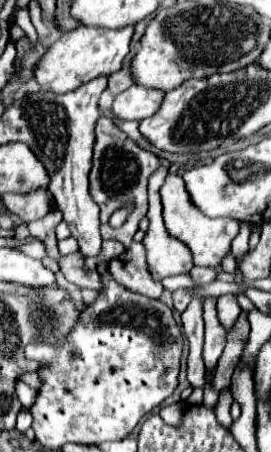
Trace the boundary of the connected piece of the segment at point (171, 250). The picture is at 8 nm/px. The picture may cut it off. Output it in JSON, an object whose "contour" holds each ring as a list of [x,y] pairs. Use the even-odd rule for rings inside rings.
{"contour":[[[161,159],[161,167],[157,167],[157,171],[149,177],[149,213],[147,213],[147,217],[149,217],[151,225],[149,225],[149,231],[147,231],[145,239],[143,239],[143,245],[147,247],[147,263],[149,263],[151,273],[153,273],[155,279],[165,279],[165,277],[169,277],[169,275],[189,273],[191,267],[193,267],[193,261],[191,261],[191,255],[189,255],[187,247],[185,247],[181,241],[177,241],[175,237],[171,237],[171,235],[167,233],[167,229],[165,229],[165,223],[163,223],[163,213],[161,213],[163,207],[161,207],[159,189],[161,189],[161,185],[163,185],[169,169],[171,169],[171,163],[165,161],[165,159]]]}

